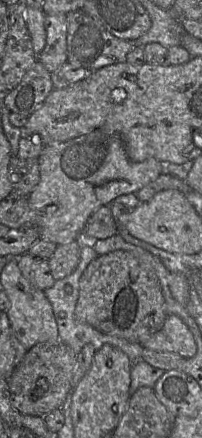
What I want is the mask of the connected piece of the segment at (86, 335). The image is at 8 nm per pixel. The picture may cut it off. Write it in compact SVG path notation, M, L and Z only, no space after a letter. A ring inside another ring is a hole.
M94 237L83 238L84 245L81 246L80 261L75 271L67 277L56 280L52 287L45 289L43 292L52 306L53 313L55 315L55 320L57 323L60 341L65 345L69 346L75 354L78 354L82 350L82 348L87 344L91 344L94 347L95 351L102 347L104 344L110 344L124 352L133 364L135 362L141 361L141 355L144 349L142 344L133 343L117 336L104 334L92 327L91 325L78 321L74 313L79 296L80 277L87 265L95 257L98 256L94 249L91 247L91 245L95 243L97 240L98 239Z

